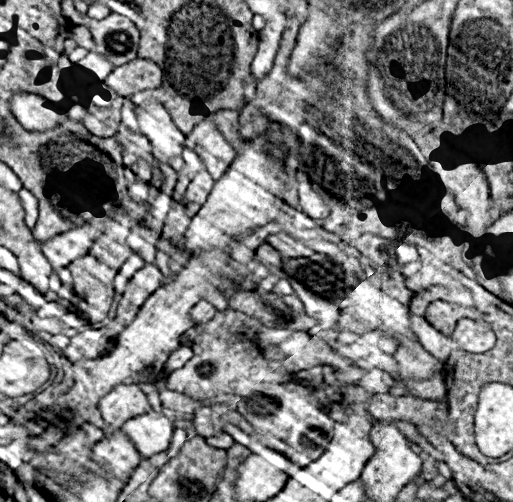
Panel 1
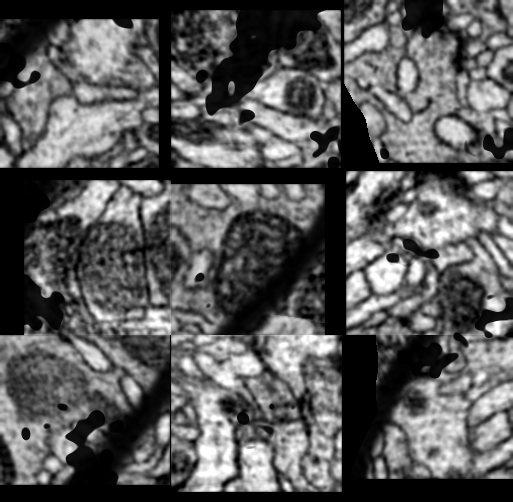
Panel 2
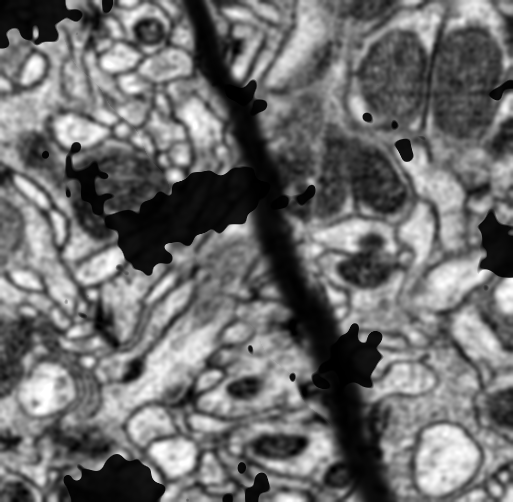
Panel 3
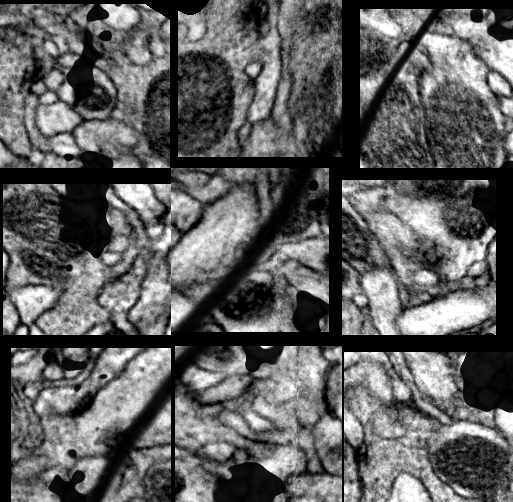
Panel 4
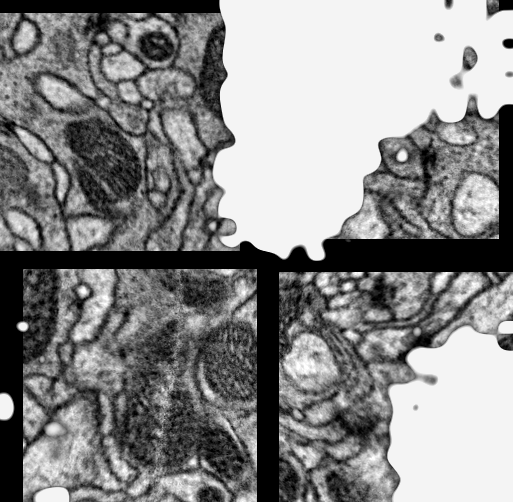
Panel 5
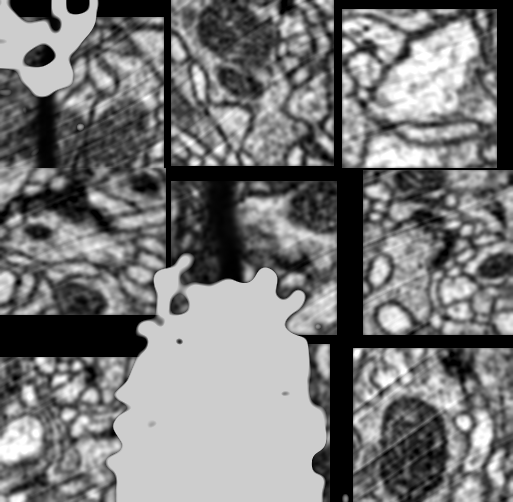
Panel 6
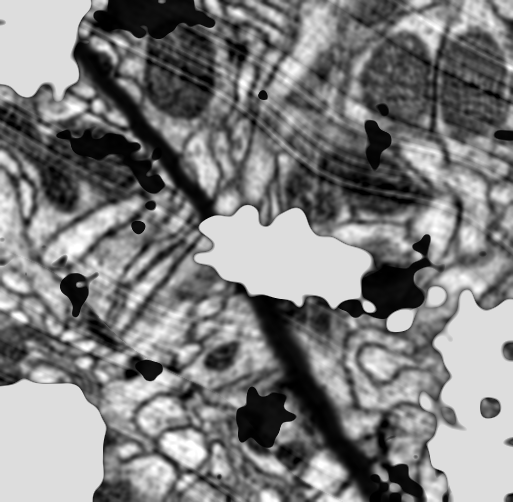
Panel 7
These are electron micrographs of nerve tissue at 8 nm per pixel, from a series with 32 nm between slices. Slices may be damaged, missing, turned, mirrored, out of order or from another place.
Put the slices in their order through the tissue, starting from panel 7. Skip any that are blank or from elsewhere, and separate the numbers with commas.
7, 3, 1, 5, 4, 6, 2

